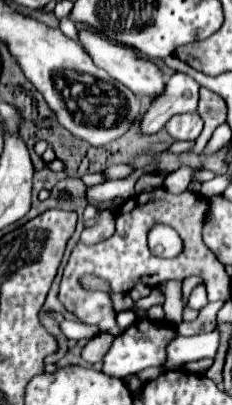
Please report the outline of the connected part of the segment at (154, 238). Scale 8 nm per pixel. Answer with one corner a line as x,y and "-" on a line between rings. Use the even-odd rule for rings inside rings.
166,224
152,226
148,232
150,252
158,258
162,256
178,256
182,252
182,238
178,232

